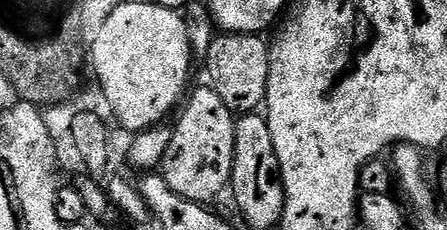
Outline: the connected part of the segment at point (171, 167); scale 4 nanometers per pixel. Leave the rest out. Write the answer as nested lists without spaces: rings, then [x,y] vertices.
[[[203,86],[197,91],[195,88],[187,96],[179,112],[180,120],[171,128],[172,136],[169,148],[165,150],[162,174],[166,185],[170,185],[174,193],[195,203],[212,205],[224,190],[229,190],[232,181],[236,156],[237,116],[211,86]]]

